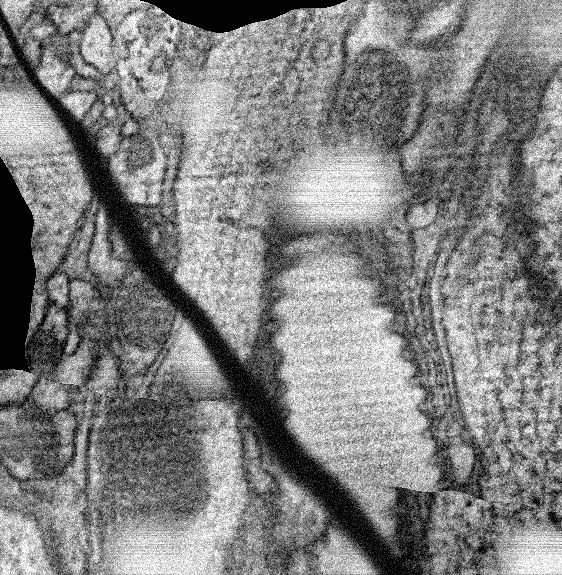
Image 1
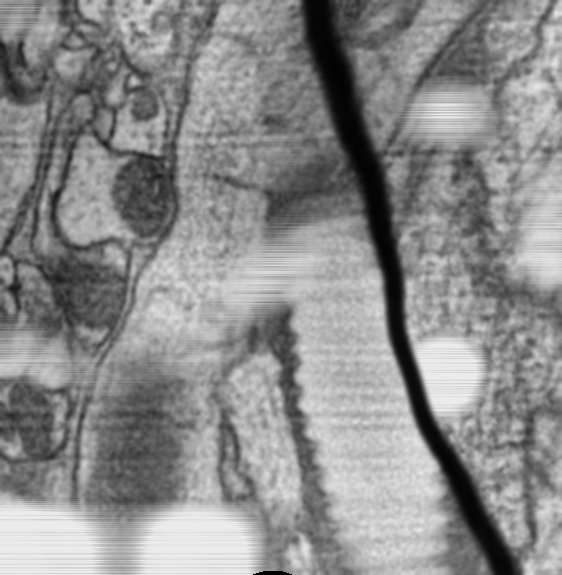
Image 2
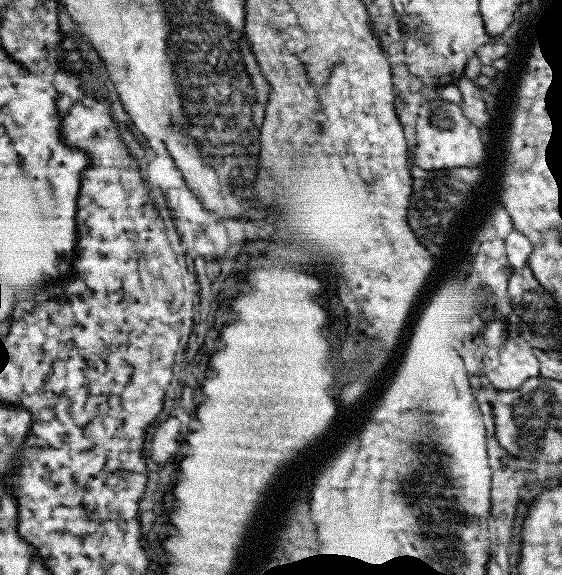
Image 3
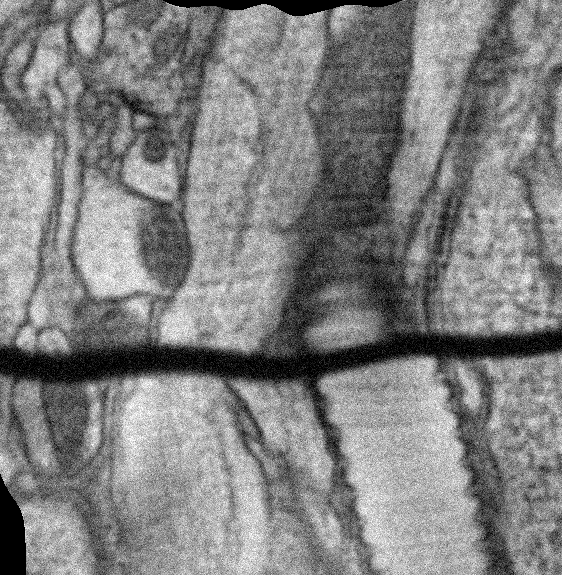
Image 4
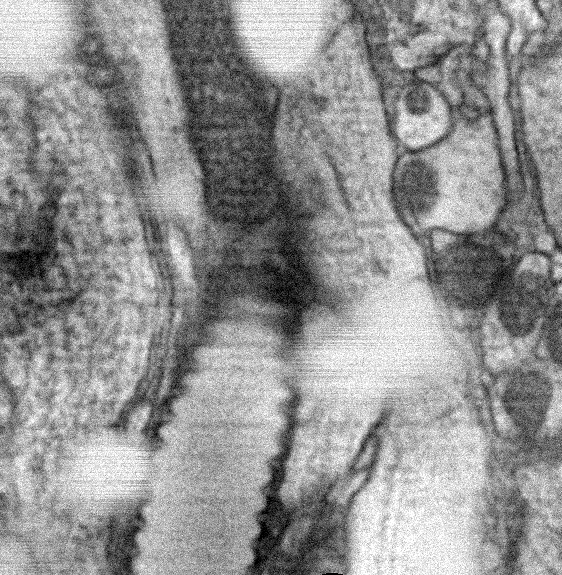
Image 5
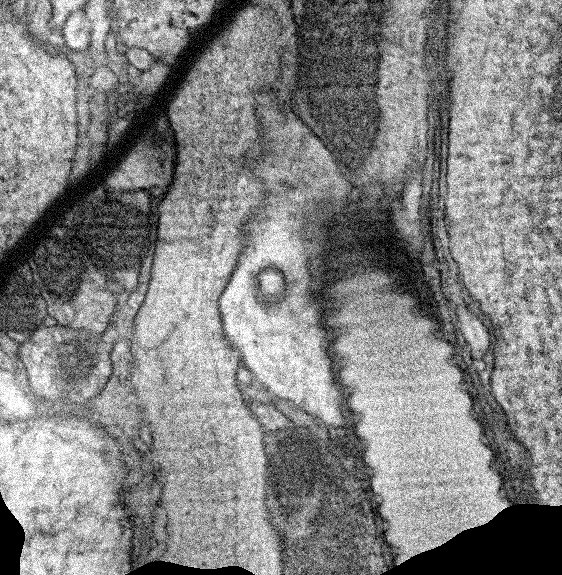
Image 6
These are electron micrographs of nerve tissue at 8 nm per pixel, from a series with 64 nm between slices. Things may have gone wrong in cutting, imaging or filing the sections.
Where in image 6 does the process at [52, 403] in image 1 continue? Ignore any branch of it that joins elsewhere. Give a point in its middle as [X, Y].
[78, 297]

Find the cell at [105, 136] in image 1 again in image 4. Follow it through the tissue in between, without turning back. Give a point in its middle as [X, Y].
[123, 135]

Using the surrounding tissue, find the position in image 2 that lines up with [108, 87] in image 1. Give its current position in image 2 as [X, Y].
[109, 43]

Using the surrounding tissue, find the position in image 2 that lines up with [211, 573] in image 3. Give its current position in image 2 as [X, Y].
[417, 541]

